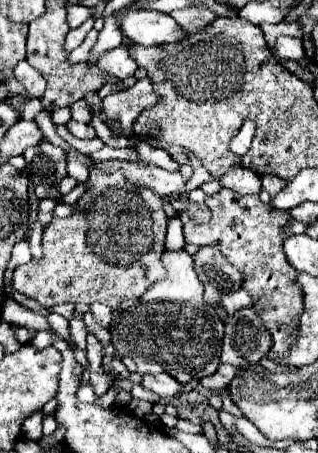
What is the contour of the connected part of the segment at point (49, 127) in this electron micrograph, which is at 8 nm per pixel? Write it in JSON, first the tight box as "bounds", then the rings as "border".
{"bounds":[34,110,70,152],"border":[[[44,110],[38,113],[34,120],[49,142],[61,147],[65,152],[70,149],[70,145],[58,135],[56,126]]]}

